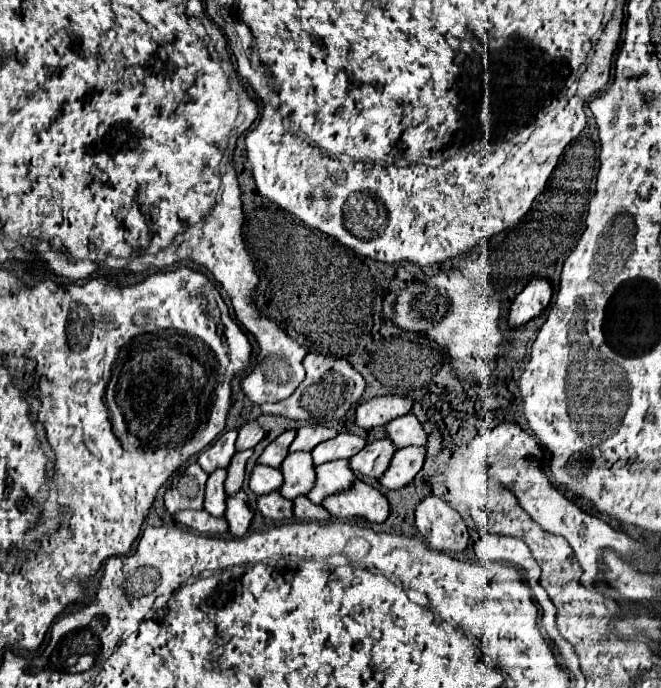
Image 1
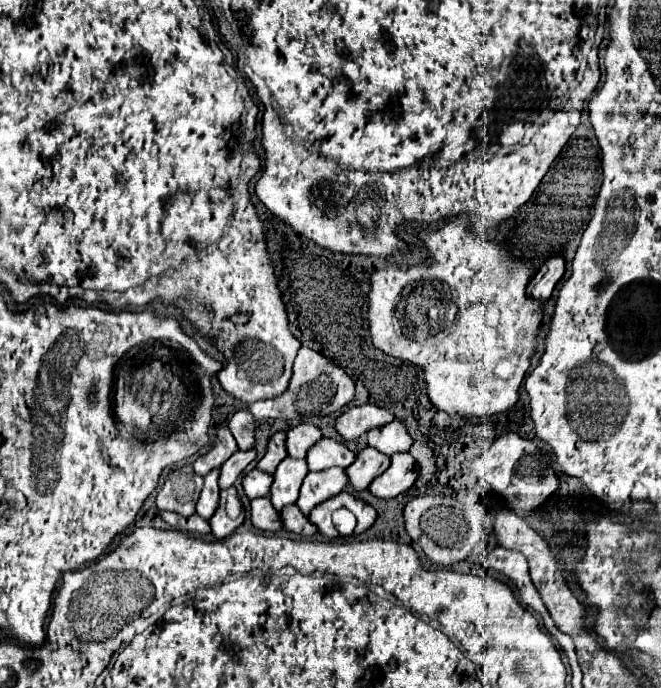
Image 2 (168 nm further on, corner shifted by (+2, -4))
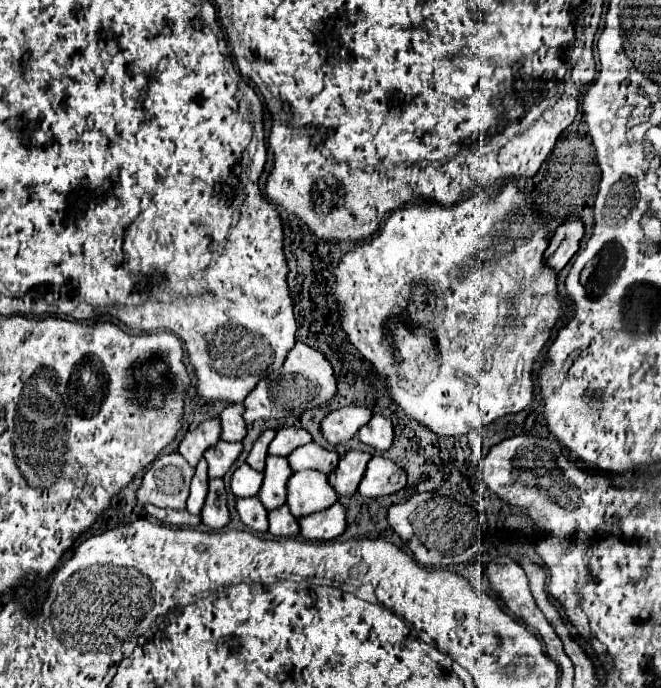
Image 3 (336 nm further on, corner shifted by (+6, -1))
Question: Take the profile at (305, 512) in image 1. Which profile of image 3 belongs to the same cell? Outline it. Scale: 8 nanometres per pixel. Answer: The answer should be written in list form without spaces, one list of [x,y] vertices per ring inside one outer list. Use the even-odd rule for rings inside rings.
[[[286,505],[268,511],[268,531],[274,537],[294,537],[300,533],[300,527],[296,523],[296,517],[290,515],[290,509]]]

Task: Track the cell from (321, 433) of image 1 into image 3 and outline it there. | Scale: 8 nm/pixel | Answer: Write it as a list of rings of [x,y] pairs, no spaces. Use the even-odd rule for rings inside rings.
[[[282,427],[276,431],[276,437],[272,439],[268,447],[268,455],[278,455],[278,457],[288,457],[294,449],[306,445],[312,441],[312,435],[306,429],[298,427]]]

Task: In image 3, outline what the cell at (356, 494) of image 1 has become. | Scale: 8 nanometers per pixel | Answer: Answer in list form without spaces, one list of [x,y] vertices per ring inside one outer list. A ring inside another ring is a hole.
[[[334,503],[328,511],[312,513],[298,519],[300,533],[312,541],[328,541],[344,533],[346,529],[346,509]]]

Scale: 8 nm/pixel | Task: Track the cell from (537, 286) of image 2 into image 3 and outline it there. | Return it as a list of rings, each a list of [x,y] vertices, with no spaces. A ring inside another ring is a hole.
[[[580,217],[566,219],[550,239],[550,247],[544,253],[546,263],[552,269],[562,271],[566,263],[572,259],[572,255],[580,249],[582,237],[584,237],[584,223],[580,221]]]

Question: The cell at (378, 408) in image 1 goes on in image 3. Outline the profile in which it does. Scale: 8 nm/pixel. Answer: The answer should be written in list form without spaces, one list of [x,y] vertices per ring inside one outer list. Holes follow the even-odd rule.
[[[358,405],[336,409],[322,419],[322,437],[330,445],[346,443],[358,433],[362,425],[370,421],[370,417],[372,417],[372,411],[366,407],[358,407]]]

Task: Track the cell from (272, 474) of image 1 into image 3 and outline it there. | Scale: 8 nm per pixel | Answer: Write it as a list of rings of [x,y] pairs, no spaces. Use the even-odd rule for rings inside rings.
[[[246,463],[240,465],[230,479],[230,491],[236,497],[254,497],[260,485],[262,485],[262,473],[254,471],[252,467],[246,467]]]

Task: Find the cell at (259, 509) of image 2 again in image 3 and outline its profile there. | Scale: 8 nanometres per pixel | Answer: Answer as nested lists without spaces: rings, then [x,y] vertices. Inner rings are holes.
[[[246,497],[246,499],[238,499],[236,501],[236,511],[240,515],[240,521],[254,529],[254,531],[268,531],[268,511],[262,507],[262,503],[258,503],[258,497]]]

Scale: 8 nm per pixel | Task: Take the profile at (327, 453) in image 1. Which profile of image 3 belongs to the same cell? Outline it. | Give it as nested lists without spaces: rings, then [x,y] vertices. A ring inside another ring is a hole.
[[[308,443],[308,445],[294,449],[292,455],[288,455],[288,465],[292,471],[314,469],[314,471],[328,475],[338,465],[338,459],[340,459],[338,453],[326,451],[324,447],[320,447],[316,443]]]

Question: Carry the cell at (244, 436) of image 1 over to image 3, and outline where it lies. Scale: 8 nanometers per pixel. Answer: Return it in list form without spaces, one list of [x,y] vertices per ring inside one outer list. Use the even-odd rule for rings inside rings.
[[[230,403],[222,413],[220,413],[220,423],[222,423],[222,441],[242,441],[246,435],[246,423],[242,419],[244,405],[240,403]]]

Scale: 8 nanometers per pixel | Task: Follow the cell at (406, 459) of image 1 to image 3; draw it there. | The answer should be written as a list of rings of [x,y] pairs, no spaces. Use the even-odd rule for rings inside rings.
[[[372,457],[358,485],[362,497],[382,497],[400,491],[406,485],[406,473],[390,459]]]

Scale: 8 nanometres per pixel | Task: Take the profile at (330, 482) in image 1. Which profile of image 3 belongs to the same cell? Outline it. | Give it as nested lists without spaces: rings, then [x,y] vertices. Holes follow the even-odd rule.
[[[298,471],[290,475],[286,483],[286,505],[294,517],[318,513],[336,503],[338,495],[334,495],[326,479],[320,471]]]

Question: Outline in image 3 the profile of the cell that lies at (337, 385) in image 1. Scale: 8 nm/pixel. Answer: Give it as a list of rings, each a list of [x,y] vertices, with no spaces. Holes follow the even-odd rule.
[[[296,343],[294,349],[288,351],[284,365],[272,371],[270,375],[262,377],[258,381],[258,387],[254,387],[254,391],[246,397],[242,417],[246,423],[252,423],[256,419],[282,419],[288,415],[298,417],[306,409],[326,403],[330,397],[334,397],[334,393],[336,393],[336,379],[332,365],[316,349],[304,343]]]

